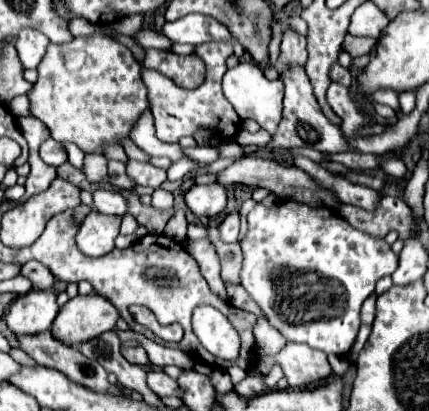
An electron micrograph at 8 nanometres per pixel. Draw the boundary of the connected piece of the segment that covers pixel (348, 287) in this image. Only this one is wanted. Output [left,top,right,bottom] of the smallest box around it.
[240,202,398,356]

